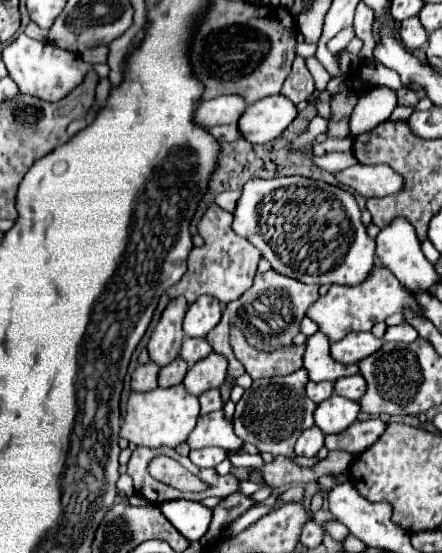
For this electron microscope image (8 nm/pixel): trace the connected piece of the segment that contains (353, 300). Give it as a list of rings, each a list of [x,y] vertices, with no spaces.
[[[378,265],[372,271],[370,279],[356,287],[330,285],[330,291],[314,305],[310,305],[308,317],[318,325],[318,331],[322,331],[330,339],[330,343],[334,343],[352,331],[370,331],[376,323],[386,321],[392,313],[402,313],[404,307],[412,307],[416,313],[420,313],[414,295],[386,267]]]

